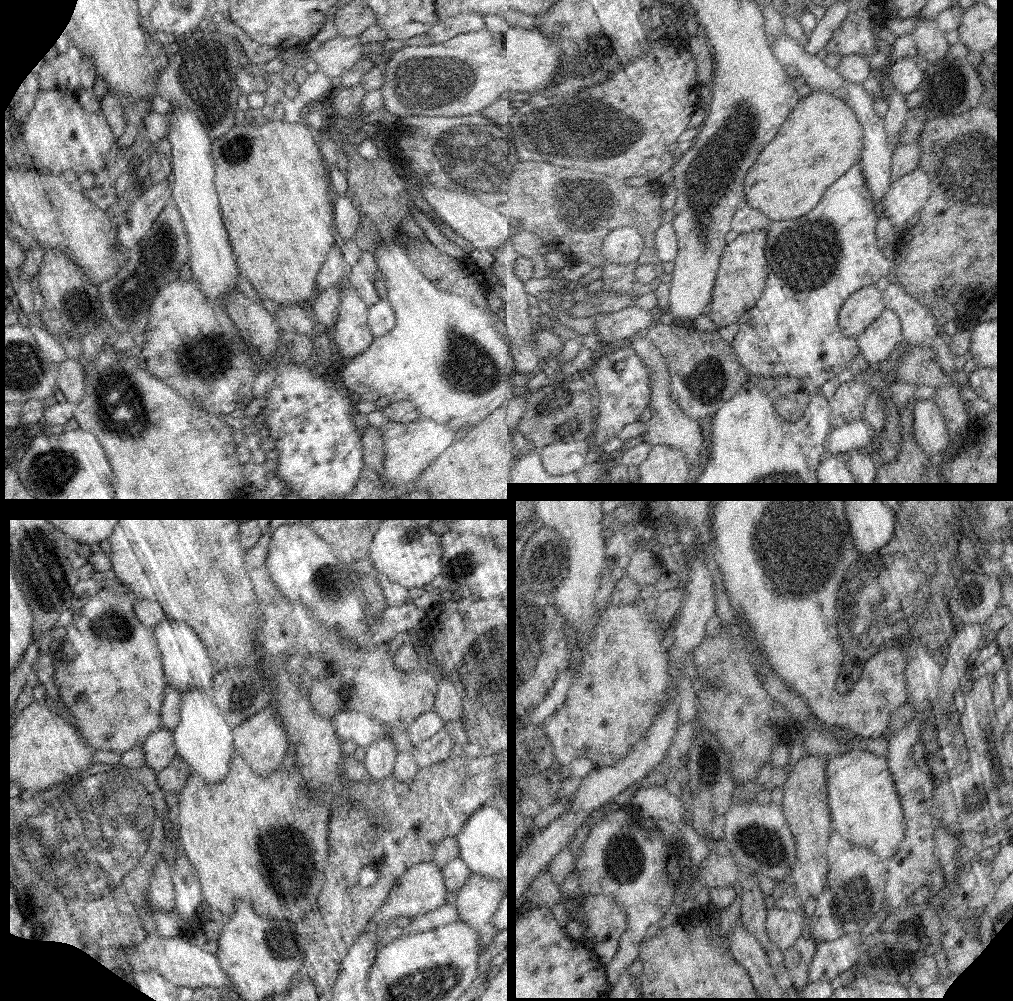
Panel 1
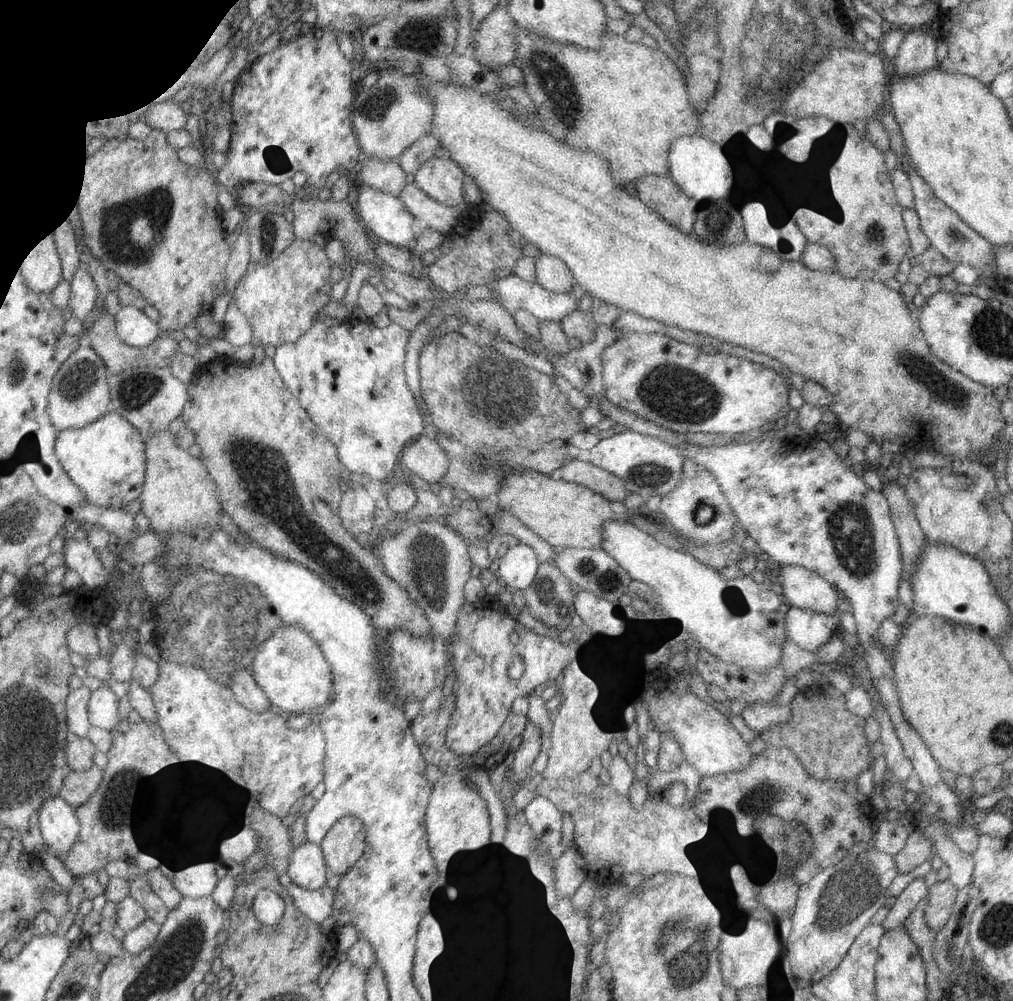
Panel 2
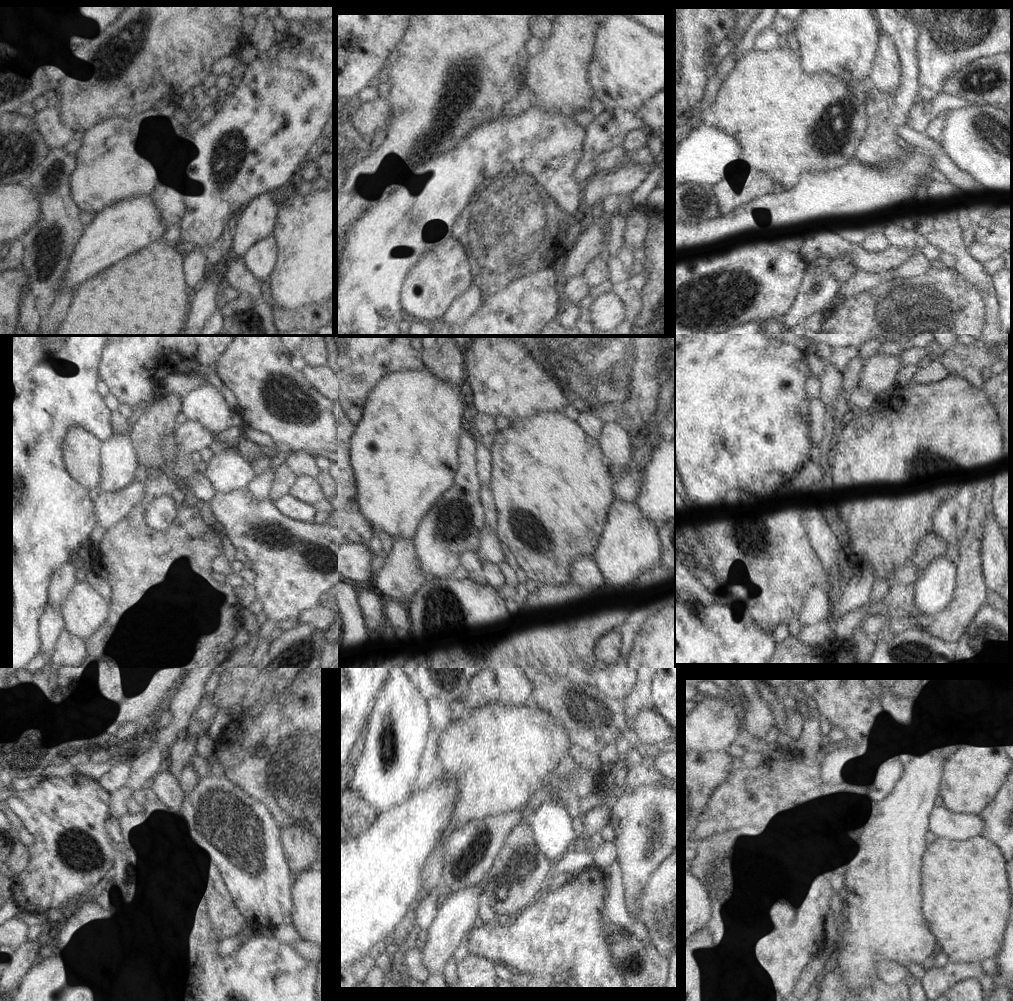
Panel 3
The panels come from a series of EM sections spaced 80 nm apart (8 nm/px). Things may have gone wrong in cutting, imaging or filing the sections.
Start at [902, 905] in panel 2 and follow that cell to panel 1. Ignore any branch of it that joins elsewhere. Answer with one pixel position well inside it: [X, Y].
[334, 58]

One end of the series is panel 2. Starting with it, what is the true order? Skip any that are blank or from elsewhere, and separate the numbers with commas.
2, 3, 1

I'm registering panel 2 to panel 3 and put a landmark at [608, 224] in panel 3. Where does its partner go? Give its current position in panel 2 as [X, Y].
[106, 622]

